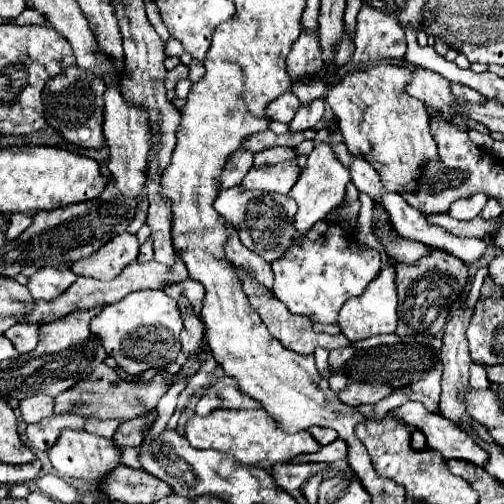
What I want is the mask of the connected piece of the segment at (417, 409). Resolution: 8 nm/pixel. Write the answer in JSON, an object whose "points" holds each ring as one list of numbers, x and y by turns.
{"points":[[408,401,400,409,394,409,392,415,420,429,428,439,428,447,440,451,446,461,462,459,480,467,484,467,484,461,488,461,488,453,484,453,484,449,474,443,470,433,440,417,440,413,428,411,422,403]]}

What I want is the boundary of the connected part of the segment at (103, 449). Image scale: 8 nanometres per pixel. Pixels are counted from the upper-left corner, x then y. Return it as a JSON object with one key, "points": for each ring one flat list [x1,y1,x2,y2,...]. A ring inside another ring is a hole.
{"points":[[64,429,64,433,60,433,60,437,56,439,56,445,52,445,52,449,48,451,48,457,50,457,52,467,58,471,58,475,72,477,72,479,84,479,88,485,94,487,94,491,98,491,102,475,106,475,108,471,118,467,120,447,114,445,112,439,96,437,88,431]]}

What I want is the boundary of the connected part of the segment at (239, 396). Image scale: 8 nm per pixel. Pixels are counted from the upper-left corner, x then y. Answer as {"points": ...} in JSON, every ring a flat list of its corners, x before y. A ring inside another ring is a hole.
{"points":[[228,375,218,377,218,381,206,389,206,393,200,399,202,403,202,415,208,415,214,409,254,409,258,403,244,395,236,381]]}

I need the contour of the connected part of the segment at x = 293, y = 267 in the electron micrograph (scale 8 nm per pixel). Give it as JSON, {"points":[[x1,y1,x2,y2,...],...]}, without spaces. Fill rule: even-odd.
{"points":[[320,221,284,255,284,259,272,263,274,295,292,313,308,315,314,323,338,323,338,311,344,301,360,295,378,275,380,267,380,253,376,249,360,243,354,235,348,235,346,229]]}

